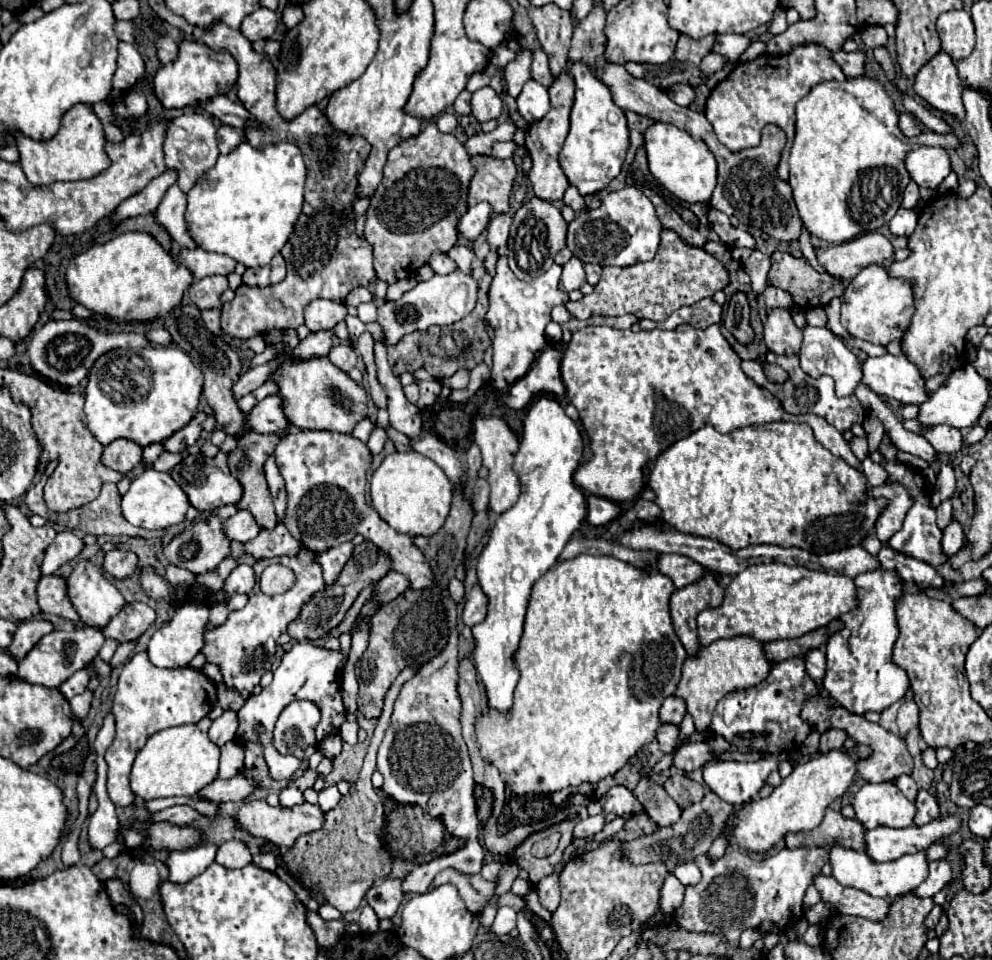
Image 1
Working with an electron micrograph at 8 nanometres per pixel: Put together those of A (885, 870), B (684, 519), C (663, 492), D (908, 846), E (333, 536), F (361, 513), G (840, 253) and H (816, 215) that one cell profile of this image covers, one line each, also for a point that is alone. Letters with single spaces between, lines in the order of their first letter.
A
B C
D
E F
G
H

